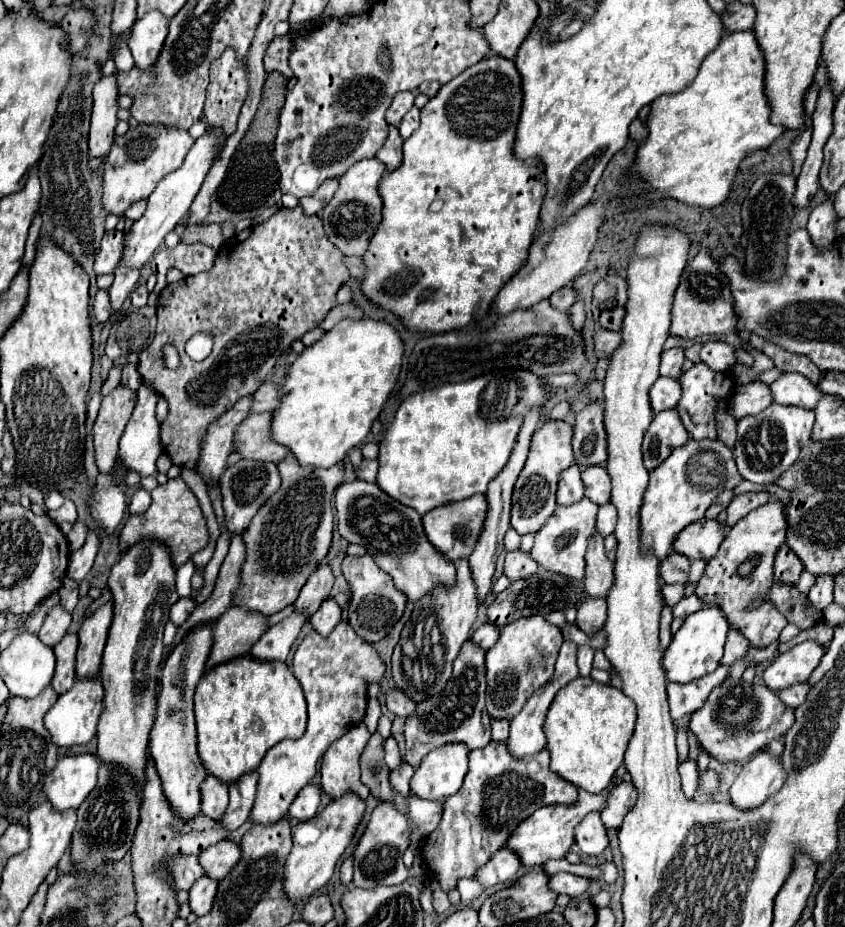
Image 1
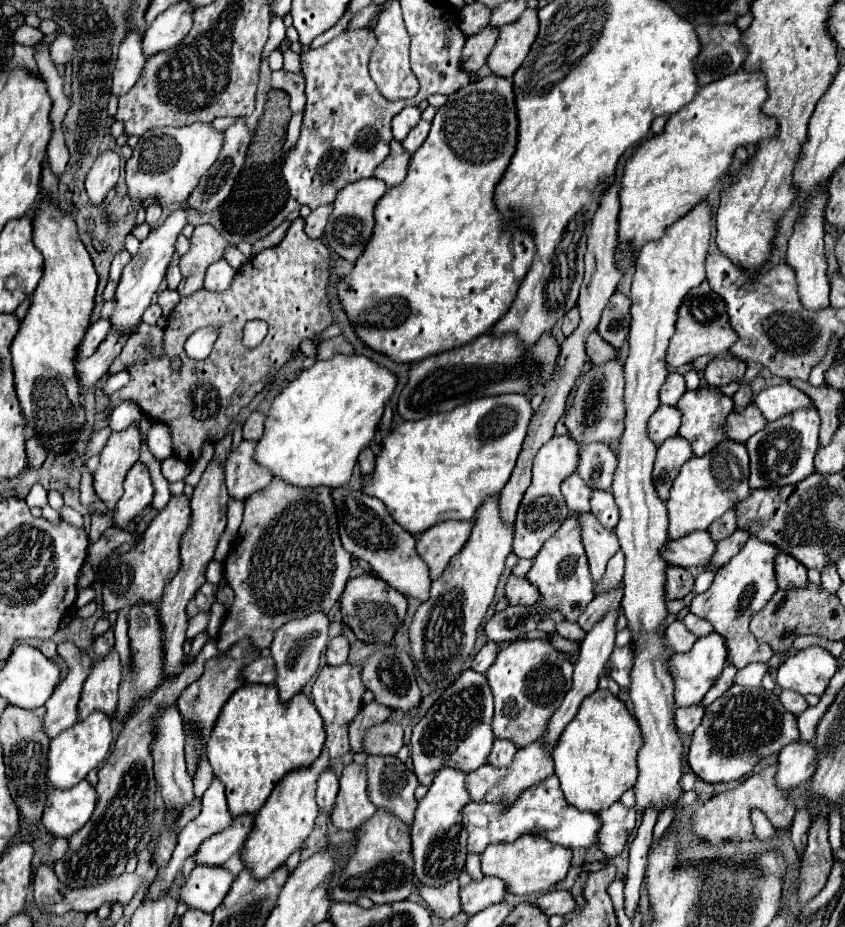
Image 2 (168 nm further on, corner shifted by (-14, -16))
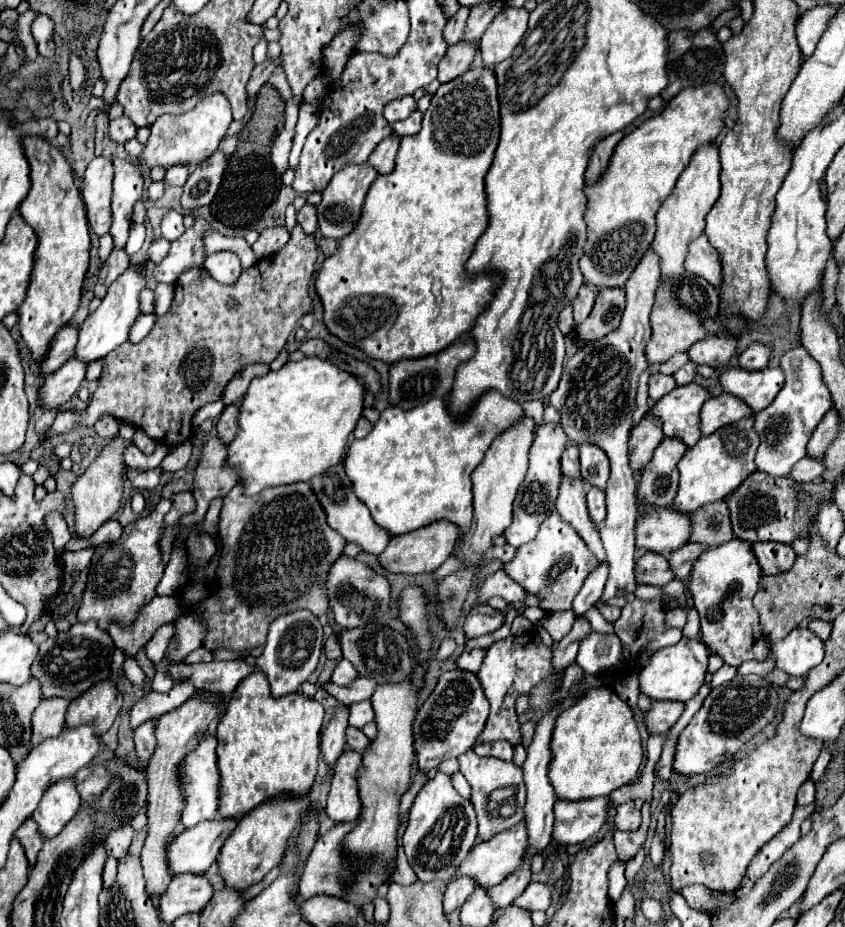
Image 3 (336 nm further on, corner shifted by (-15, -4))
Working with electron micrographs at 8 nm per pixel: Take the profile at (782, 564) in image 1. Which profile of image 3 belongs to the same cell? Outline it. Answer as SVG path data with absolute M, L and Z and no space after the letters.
M760 542L752 544L756 558L760 560L762 574L778 574L778 572L788 572L792 564L796 562L796 552L790 544L778 544L778 542Z

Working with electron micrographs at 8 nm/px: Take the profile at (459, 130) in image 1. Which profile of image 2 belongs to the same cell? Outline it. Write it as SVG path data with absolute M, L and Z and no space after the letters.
M489 74L481 80L477 80L475 84L467 84L467 88L461 88L459 92L447 96L447 102L437 110L437 114L431 122L431 132L429 132L427 140L421 144L421 148L417 152L411 154L405 180L399 186L389 188L383 194L383 198L379 200L379 204L375 206L375 232L371 234L371 240L367 242L367 252L363 252L363 256L359 256L359 260L355 260L353 270L337 282L337 298L339 298L347 318L351 322L357 338L367 348L389 356L393 362L413 364L413 362L419 362L427 356L439 354L443 350L451 350L451 348L459 348L463 344L469 344L471 340L487 334L493 328L493 324L509 310L511 302L515 300L517 288L529 270L531 256L535 256L535 244L527 232L521 232L515 228L513 228L513 232L499 228L501 226L501 214L497 212L495 202L493 202L495 186L497 186L499 178L503 176L503 172L505 172L505 168L507 168L507 164L515 152L515 144L517 144L517 116L515 116L511 80Z

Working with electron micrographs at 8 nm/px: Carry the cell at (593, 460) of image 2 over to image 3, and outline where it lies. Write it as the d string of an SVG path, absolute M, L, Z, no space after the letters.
M580 444L580 464L582 464L582 478L598 488L606 488L610 478L610 462L602 448L594 444Z

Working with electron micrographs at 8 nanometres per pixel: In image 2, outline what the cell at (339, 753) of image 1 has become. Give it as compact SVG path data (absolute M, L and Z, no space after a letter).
M347 764L341 774L341 788L331 822L339 830L355 830L375 814L375 804L367 796L367 770L363 764Z

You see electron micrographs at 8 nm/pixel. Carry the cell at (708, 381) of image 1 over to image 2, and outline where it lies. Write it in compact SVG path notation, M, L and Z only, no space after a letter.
M699 388L699 390L693 390L693 392L687 392L677 404L675 408L681 412L681 428L679 428L679 436L683 436L695 456L703 456L707 454L709 450L713 450L721 440L725 440L725 434L723 434L723 422L727 418L727 414L733 410L733 398L729 396L721 396L715 388Z

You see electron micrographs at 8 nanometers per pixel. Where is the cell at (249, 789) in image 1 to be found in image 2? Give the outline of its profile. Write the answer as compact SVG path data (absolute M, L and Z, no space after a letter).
M237 816L229 828L217 832L197 848L193 860L195 866L221 866L231 854L239 852L253 830L253 816Z

